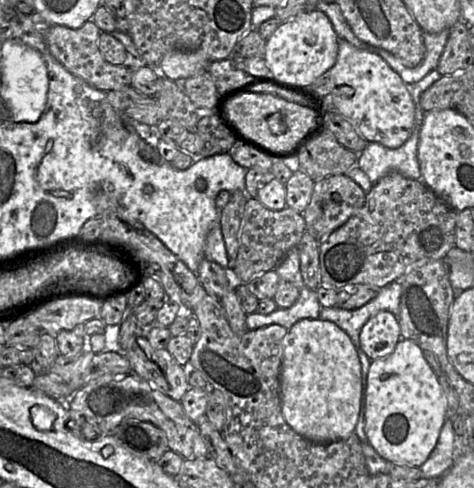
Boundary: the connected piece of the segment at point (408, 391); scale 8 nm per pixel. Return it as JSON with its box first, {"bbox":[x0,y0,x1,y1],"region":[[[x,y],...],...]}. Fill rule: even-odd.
{"bbox":[365,338,447,467],"region":[[[401,338],[394,351],[384,358],[371,360],[365,407],[365,433],[368,442],[385,460],[421,467],[433,452],[446,420],[447,401],[438,375],[413,341]]]}

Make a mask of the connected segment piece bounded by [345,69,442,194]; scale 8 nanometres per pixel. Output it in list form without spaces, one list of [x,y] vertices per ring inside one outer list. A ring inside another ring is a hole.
[[[434,69],[430,71],[425,77],[415,84],[406,84],[408,90],[411,93],[414,105],[415,105],[415,119],[414,119],[414,128],[409,139],[400,147],[391,149],[387,148],[376,142],[368,142],[365,149],[358,154],[357,165],[351,167],[345,174],[354,180],[364,191],[365,194],[369,193],[373,183],[376,183],[385,175],[391,172],[398,172],[405,177],[422,180],[420,166],[417,156],[418,143],[420,137],[420,130],[422,127],[422,122],[424,118],[424,111],[420,105],[421,94],[435,81],[437,81],[442,75]]]

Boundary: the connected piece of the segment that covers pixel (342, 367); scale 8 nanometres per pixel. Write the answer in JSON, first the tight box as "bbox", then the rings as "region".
{"bbox":[280,319,362,443],"region":[[[302,319],[288,330],[280,372],[282,414],[302,437],[317,443],[348,438],[354,433],[362,394],[361,363],[349,335],[335,323]]]}

